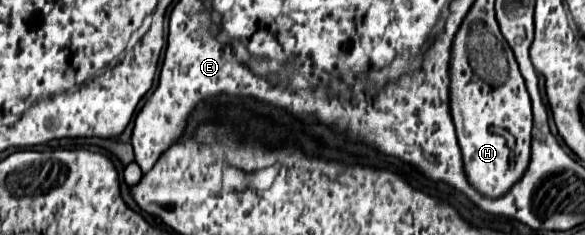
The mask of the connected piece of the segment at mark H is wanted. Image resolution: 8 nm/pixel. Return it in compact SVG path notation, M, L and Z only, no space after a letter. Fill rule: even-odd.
M465 19L461 29L455 35L453 51L451 51L451 115L457 129L459 147L463 153L463 165L467 173L467 181L473 185L477 193L489 199L499 199L511 191L511 187L525 175L531 161L531 99L525 89L525 81L519 73L517 63L509 65L509 79L493 87L477 77L469 65L467 57L467 37L469 37L471 21ZM501 129L509 131L515 137L515 155L519 165L511 165L511 149L507 137L501 135Z

